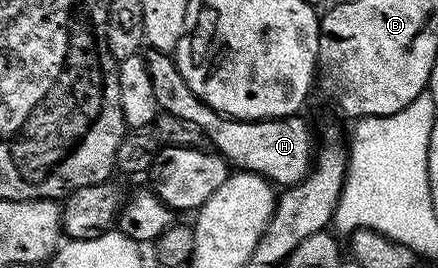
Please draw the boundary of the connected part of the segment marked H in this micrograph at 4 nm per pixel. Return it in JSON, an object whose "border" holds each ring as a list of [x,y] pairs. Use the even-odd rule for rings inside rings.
{"border":[[[148,47],[145,59],[159,111],[197,126],[197,130],[205,134],[207,144],[232,169],[252,172],[275,186],[290,186],[305,179],[313,163],[313,140],[311,144],[311,128],[302,120],[302,115],[275,116],[271,120],[238,120],[236,116],[224,116],[189,90],[189,82],[181,78],[172,53]]]}

